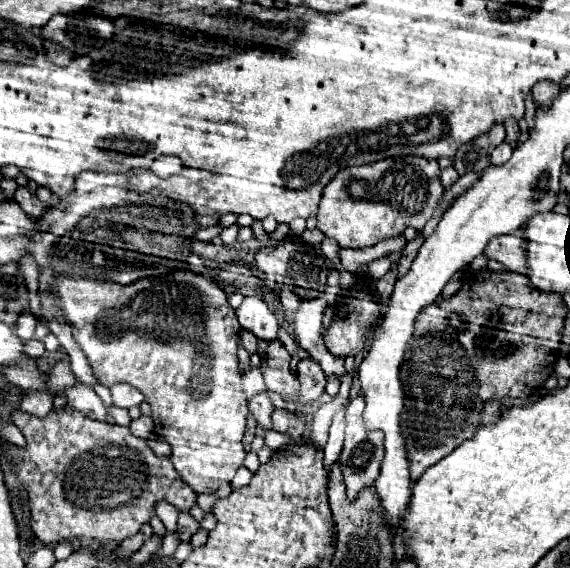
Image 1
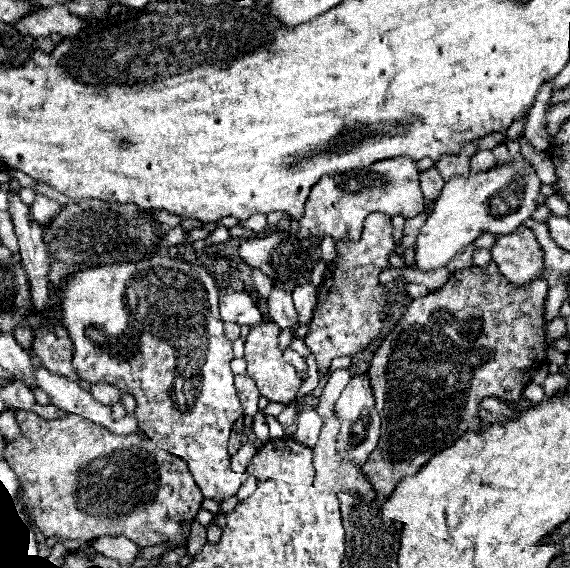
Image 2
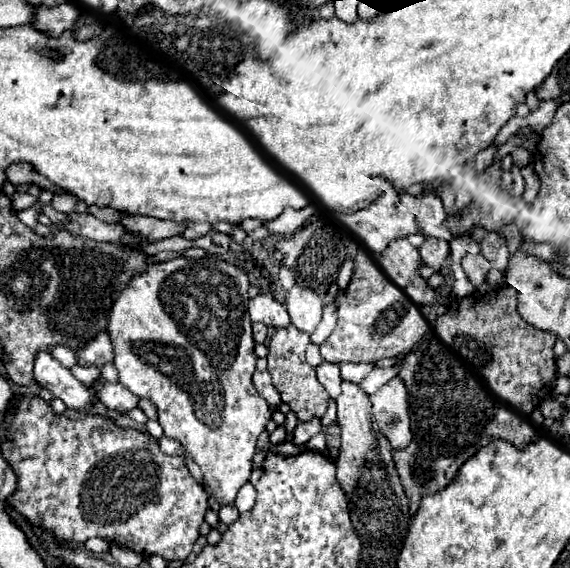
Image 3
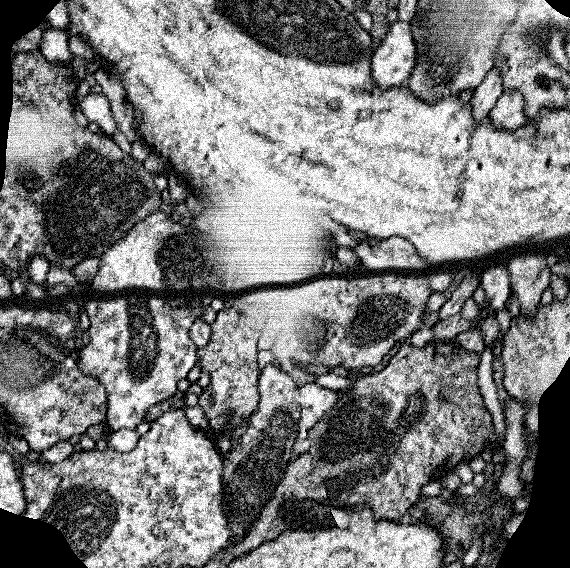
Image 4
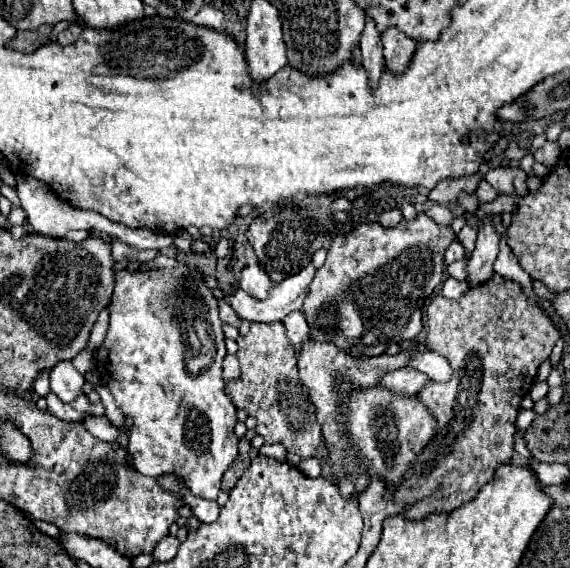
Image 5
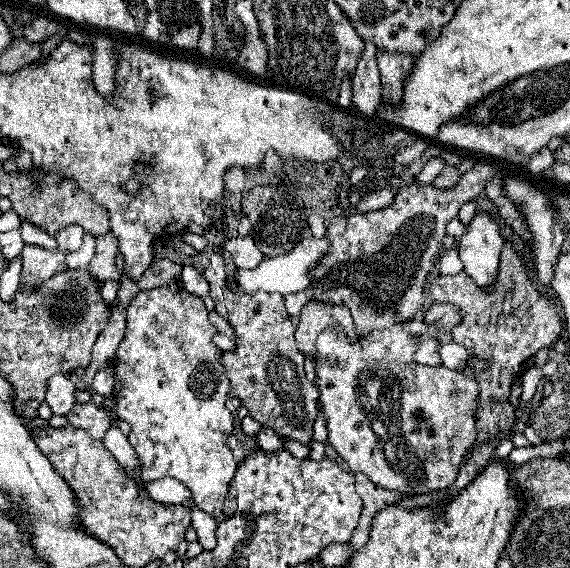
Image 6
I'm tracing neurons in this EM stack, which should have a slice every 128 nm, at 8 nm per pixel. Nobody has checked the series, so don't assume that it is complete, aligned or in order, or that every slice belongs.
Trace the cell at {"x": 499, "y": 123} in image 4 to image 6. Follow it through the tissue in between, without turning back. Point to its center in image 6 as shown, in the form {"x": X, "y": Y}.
{"x": 394, "y": 68}

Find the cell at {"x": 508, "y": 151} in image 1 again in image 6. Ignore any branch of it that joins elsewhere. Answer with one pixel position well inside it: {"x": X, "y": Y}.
{"x": 481, "y": 246}

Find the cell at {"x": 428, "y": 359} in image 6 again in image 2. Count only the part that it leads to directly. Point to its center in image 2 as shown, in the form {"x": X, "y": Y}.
{"x": 361, "y": 424}

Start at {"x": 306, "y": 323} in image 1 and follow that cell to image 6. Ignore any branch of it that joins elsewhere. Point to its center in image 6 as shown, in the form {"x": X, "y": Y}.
{"x": 244, "y": 253}

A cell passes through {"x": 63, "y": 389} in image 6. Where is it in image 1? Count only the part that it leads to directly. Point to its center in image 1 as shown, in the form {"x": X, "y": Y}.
{"x": 124, "y": 396}

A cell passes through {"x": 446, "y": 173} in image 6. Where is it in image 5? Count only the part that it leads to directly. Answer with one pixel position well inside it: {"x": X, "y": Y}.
{"x": 440, "y": 213}

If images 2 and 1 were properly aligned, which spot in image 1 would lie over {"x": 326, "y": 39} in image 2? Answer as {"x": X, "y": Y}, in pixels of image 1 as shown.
{"x": 338, "y": 42}

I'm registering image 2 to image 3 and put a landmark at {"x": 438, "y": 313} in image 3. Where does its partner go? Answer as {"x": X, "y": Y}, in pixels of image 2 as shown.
{"x": 421, "y": 291}

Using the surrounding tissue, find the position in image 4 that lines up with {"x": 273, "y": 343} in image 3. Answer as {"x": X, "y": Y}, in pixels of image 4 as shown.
{"x": 234, "y": 313}

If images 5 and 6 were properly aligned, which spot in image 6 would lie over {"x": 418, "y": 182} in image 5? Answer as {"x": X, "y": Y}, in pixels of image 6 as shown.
{"x": 420, "y": 154}

